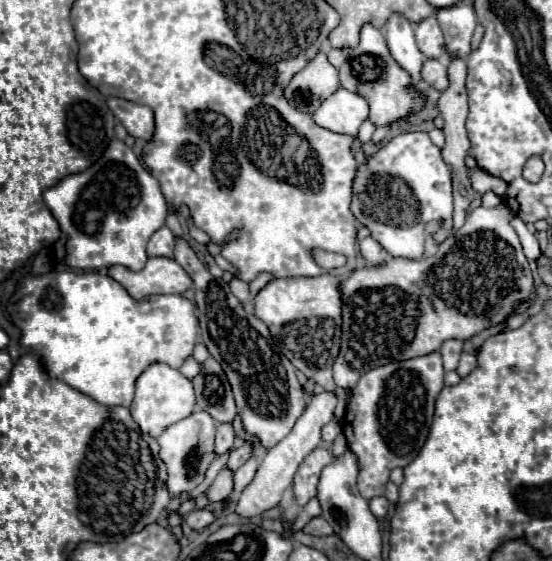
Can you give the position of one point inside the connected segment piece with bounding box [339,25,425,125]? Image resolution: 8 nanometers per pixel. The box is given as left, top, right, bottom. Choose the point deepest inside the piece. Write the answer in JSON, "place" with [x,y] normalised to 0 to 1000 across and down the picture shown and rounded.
{"place":[670,125]}

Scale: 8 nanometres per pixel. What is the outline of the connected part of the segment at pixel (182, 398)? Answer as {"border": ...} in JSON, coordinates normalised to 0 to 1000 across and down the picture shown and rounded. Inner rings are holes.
{"border":[[[274,647],[245,679],[237,740],[252,754],[255,768],[274,779],[288,779],[299,768],[299,761],[335,747],[339,740],[350,736],[350,729],[353,729],[353,701],[346,679],[335,668],[328,668],[328,661],[299,647]]]}

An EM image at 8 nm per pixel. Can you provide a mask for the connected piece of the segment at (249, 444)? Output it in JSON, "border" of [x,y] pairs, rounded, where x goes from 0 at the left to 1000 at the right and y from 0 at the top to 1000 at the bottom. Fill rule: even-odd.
{"border":[[[444,786],[437,797],[422,800],[418,811],[415,811],[415,822],[411,822],[411,832],[429,840],[451,815],[458,811],[458,786]]]}

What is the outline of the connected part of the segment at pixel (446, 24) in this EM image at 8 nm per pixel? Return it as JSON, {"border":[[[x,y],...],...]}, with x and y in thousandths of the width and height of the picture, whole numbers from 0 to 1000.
{"border":[[[839,5],[832,12],[810,12],[792,23],[795,45],[806,62],[810,87],[817,102],[846,102],[853,94],[853,62],[864,45],[857,9]]]}

